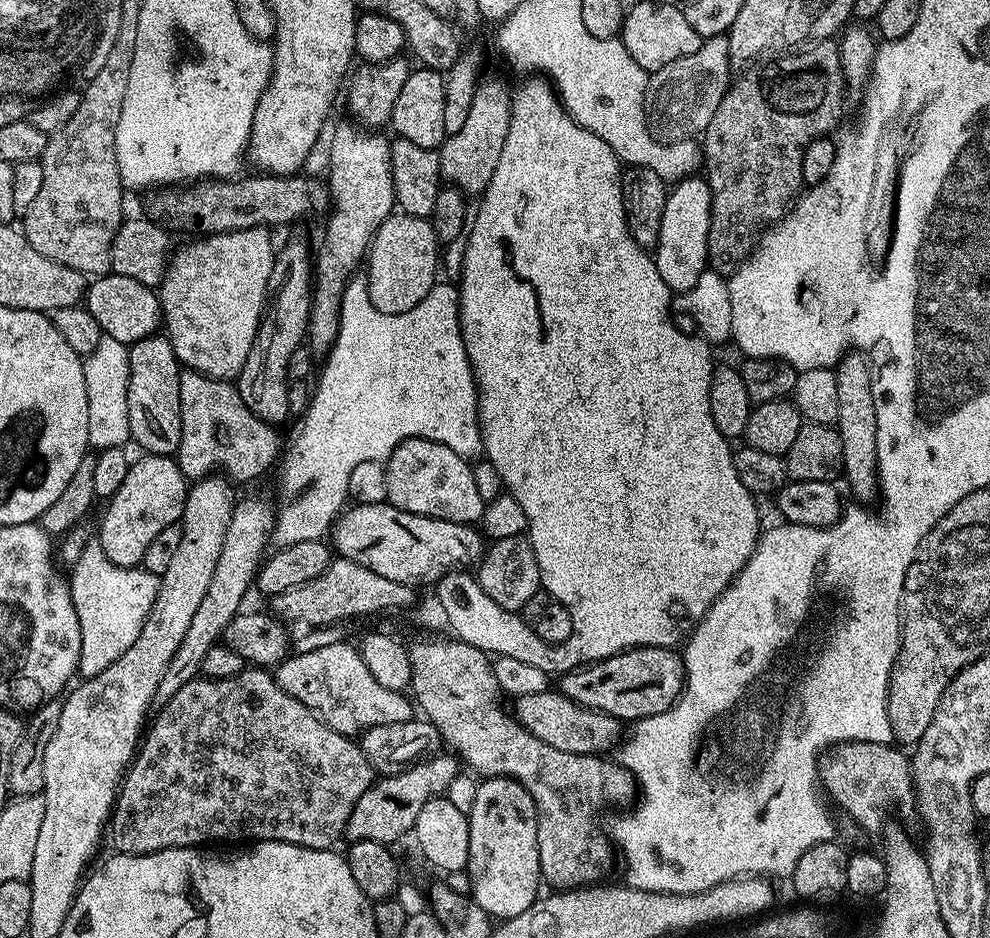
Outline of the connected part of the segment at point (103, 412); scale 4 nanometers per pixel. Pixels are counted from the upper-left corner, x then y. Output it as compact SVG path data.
M104 336L90 355L83 357L88 403L88 447L92 450L124 448L129 443L128 383L130 382L129 345Z

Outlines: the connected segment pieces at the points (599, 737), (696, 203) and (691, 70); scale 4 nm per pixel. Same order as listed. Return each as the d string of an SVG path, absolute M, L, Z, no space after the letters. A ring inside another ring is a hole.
M549 690L519 697L515 701L514 714L525 728L542 738L554 750L566 750L579 756L608 754L620 736L621 721L615 716L595 708L584 708L577 700L572 700L559 690Z
M684 178L669 191L668 201L662 210L662 230L660 241L654 249L654 259L658 266L658 274L662 274L662 282L673 294L686 294L698 282L698 278L709 267L708 231L712 225L712 191L708 189L707 179Z
M727 35L709 36L686 58L651 73L646 93L646 115L651 127L669 141L699 137L730 87L728 71L734 67Z

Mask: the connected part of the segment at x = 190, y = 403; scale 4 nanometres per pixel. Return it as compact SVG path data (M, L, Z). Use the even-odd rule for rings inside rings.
M193 370L181 371L180 377L184 379L184 413L180 415L182 428L188 428L188 424L196 424L196 428L200 428L200 424L212 424L212 420L216 420L216 424L225 424L229 428L234 443L240 444L240 448L248 444L248 448L252 448L252 452L264 460L267 469L271 469L281 459L280 436L276 433L279 431L248 409L235 383Z

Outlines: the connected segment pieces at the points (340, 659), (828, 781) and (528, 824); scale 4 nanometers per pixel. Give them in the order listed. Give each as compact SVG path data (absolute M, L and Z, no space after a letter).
M324 644L297 656L289 655L275 669L274 679L290 698L302 702L324 721L327 728L341 732L343 736L355 737L368 728L406 722L414 716L413 701L404 692L386 690L386 686L380 685L374 674L370 674L363 651L348 644Z
M846 740L836 742L818 756L818 780L844 808L865 828L872 832L885 821L888 799L909 799L912 787L910 760L899 747L879 744L873 740Z
M494 776L485 779L477 787L476 793L470 797L470 807L467 809L469 824L469 856L466 875L472 883L470 895L482 910L501 921L522 914L536 903L538 893L542 888L540 875L540 859L538 858L538 826L536 825L536 807L530 794L516 780L506 776Z

